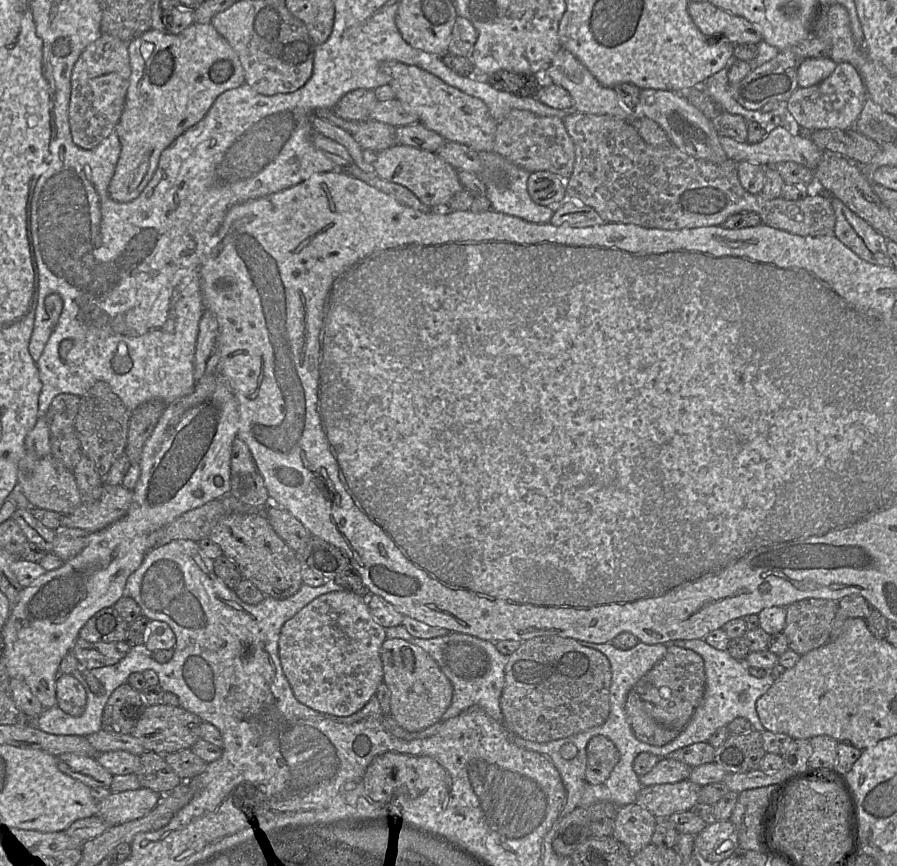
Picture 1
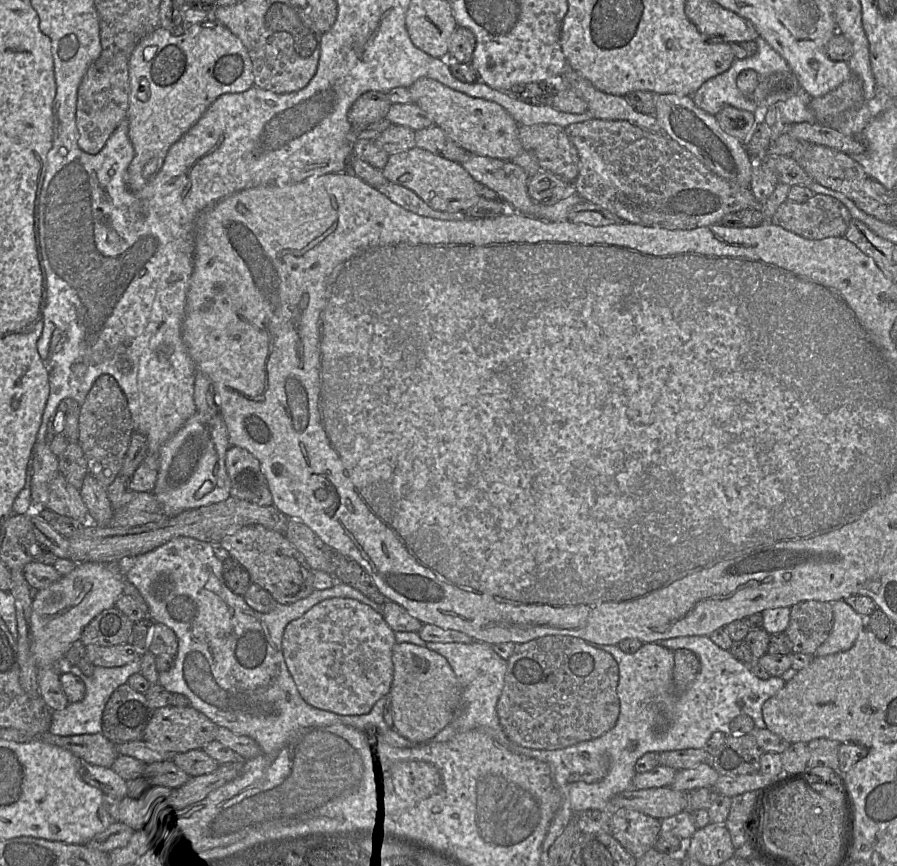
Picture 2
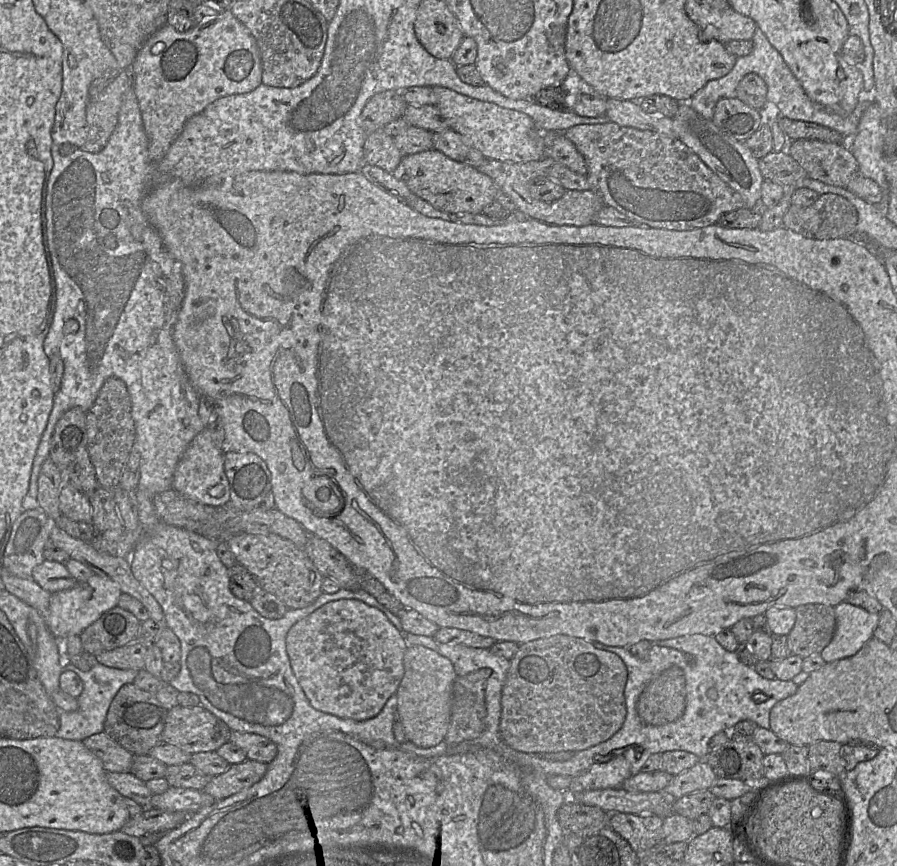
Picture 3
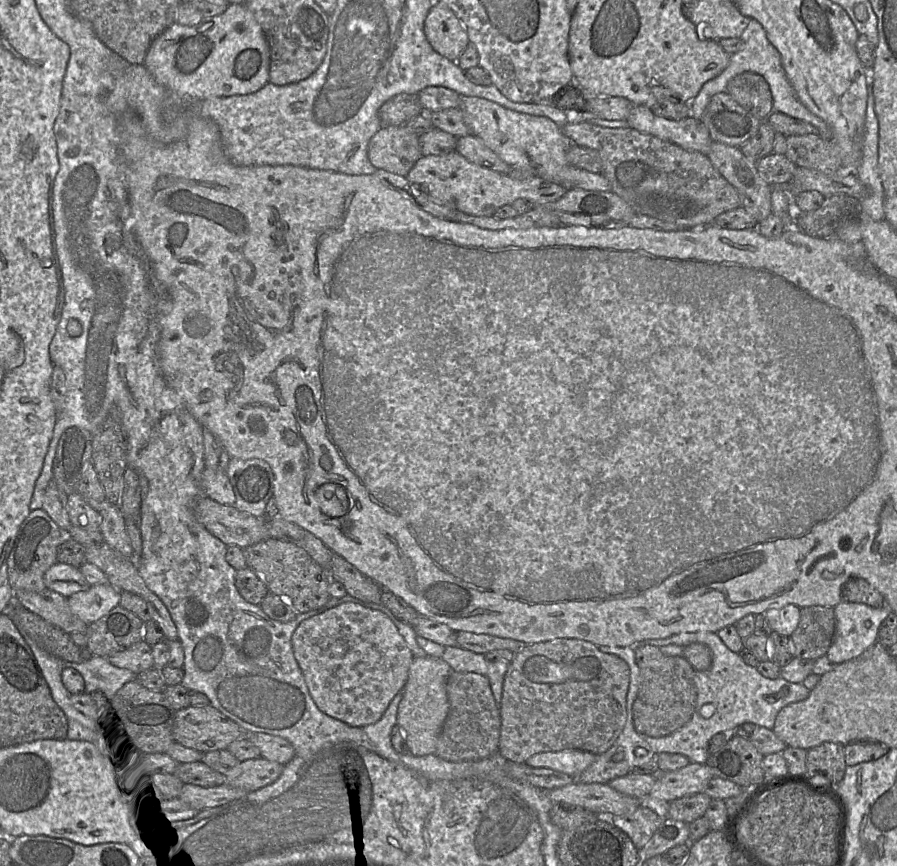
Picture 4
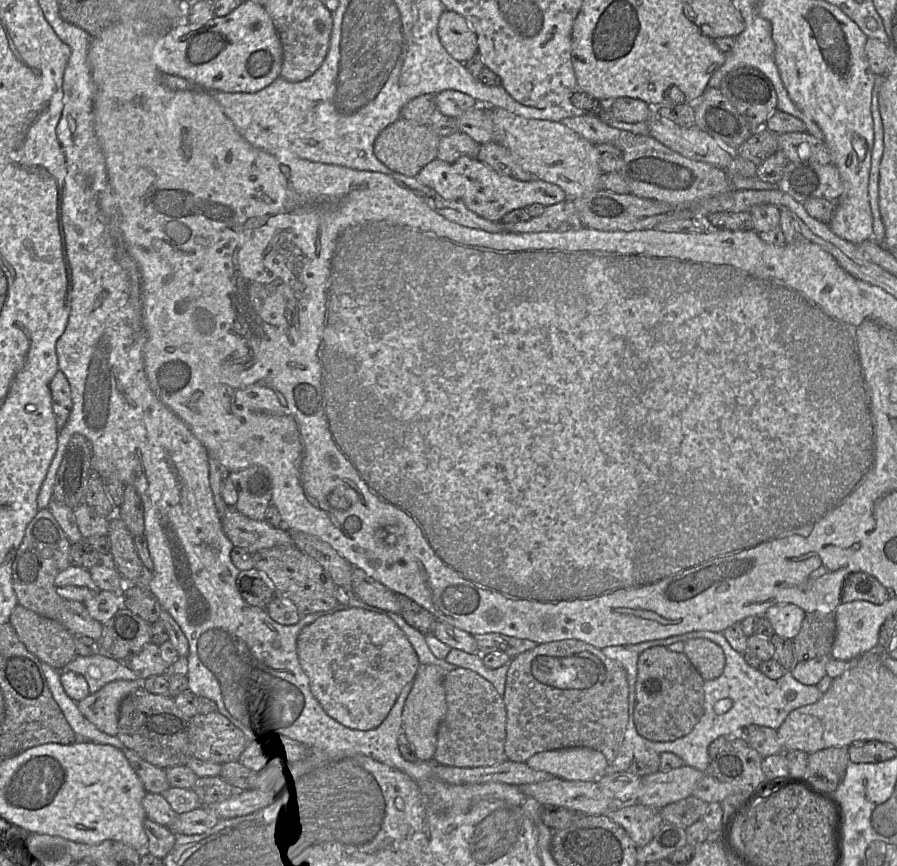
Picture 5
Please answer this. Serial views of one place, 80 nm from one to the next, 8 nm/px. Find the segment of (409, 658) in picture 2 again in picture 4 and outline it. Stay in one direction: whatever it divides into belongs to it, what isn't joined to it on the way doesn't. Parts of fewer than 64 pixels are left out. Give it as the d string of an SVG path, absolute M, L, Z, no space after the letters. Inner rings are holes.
M426 655L414 657L411 663L403 698L398 706L397 724L405 734L411 754L415 756L436 753L438 737L449 712L446 681L452 672L452 668L442 658Z

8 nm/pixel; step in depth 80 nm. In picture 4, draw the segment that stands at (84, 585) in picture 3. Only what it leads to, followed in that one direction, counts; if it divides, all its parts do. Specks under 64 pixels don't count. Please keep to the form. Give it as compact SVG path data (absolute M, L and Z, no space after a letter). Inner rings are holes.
M108 583L93 585L88 590L77 592L67 599L72 613L90 625L119 606L121 592Z

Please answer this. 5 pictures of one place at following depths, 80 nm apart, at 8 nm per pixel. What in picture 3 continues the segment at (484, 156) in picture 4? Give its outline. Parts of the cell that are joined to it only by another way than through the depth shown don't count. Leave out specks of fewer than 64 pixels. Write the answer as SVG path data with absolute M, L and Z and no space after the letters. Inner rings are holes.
M452 129L433 133L433 149L457 162L479 168L486 160L476 148L467 144L460 134Z

